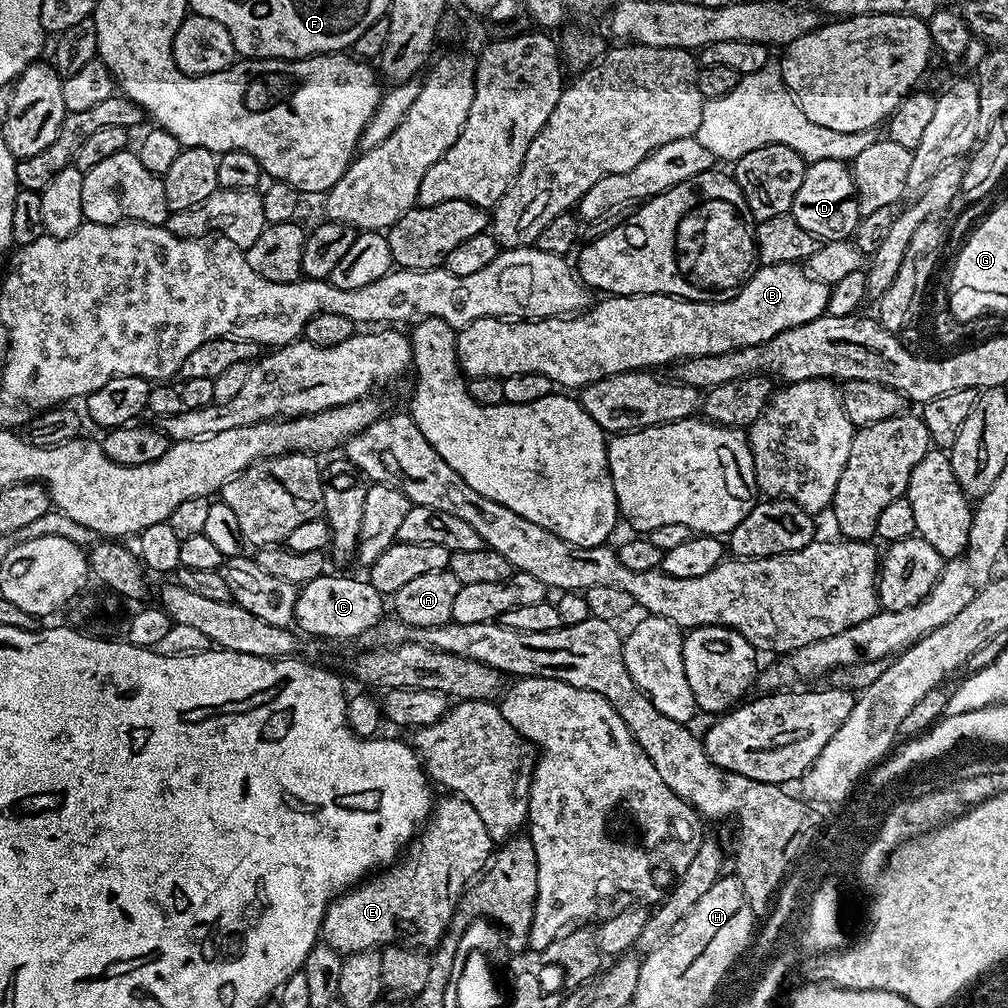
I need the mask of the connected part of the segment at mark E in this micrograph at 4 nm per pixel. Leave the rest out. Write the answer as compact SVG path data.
M448 794L445 797L445 800L435 801L432 815L395 864L369 875L363 882L341 892L328 905L326 914L318 921L318 932L323 943L341 954L371 952L397 942L421 950L435 949L454 918L461 896L488 867L494 851L494 842L486 825L482 823L482 818L478 818L478 810L474 810L474 806L470 806L470 802L466 802L461 796Z

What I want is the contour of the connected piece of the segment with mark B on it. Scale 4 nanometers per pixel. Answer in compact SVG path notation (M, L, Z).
M799 263L795 264L765 264L757 267L752 273L752 277L738 291L727 300L721 298L715 302L701 302L698 300L682 300L678 296L614 296L609 295L600 305L589 307L579 314L569 315L567 318L562 316L551 316L549 320L518 320L511 321L507 318L493 318L490 320L475 320L470 322L467 328L459 329L456 337L456 351L460 357L460 367L466 370L469 377L474 376L499 376L501 378L510 374L546 374L554 378L557 385L576 384L583 386L594 382L601 376L613 376L621 370L656 370L659 369L660 360L672 360L679 362L688 360L693 354L707 354L710 352L730 352L734 346L745 344L761 344L765 338L777 336L781 328L793 328L802 326L805 320L813 320L828 311L828 289L829 285L815 277L809 275Z

